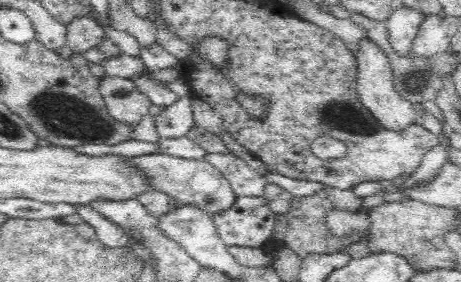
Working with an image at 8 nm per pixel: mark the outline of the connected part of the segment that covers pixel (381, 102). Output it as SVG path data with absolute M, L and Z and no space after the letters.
M367 37L360 41L358 51L355 51L357 73L357 94L360 96L363 106L368 108L372 116L384 126L394 131L406 129L408 125L417 121L417 113L414 104L400 97L394 87L394 72L391 60L388 56Z

